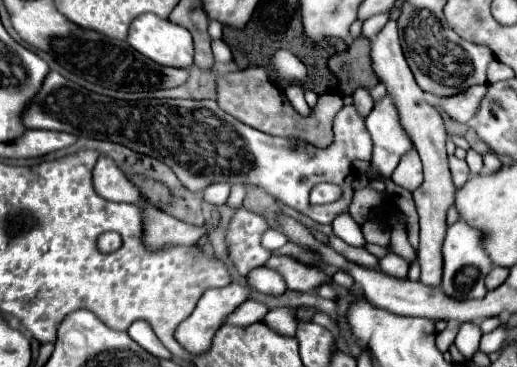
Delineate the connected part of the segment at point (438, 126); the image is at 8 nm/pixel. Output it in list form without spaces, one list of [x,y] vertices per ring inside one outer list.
[[[389,20],[383,30],[377,34],[375,40],[371,40],[371,62],[373,62],[373,72],[377,74],[379,82],[385,84],[387,96],[393,100],[399,120],[403,128],[409,132],[421,160],[423,160],[423,174],[425,182],[417,192],[413,192],[417,212],[419,212],[419,222],[421,222],[421,240],[419,240],[419,262],[421,262],[421,282],[427,286],[439,286],[441,284],[441,244],[445,238],[445,212],[453,206],[455,200],[455,186],[451,180],[451,172],[447,166],[447,152],[445,152],[445,128],[443,128],[443,118],[437,112],[435,106],[431,106],[425,100],[425,92],[417,86],[413,80],[413,74],[405,62],[401,44],[399,44],[399,34],[397,34],[397,22]]]

